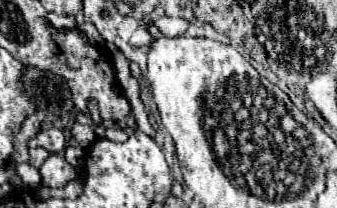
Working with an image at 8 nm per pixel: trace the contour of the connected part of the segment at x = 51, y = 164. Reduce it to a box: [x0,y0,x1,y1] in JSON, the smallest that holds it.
[40,154,76,188]

